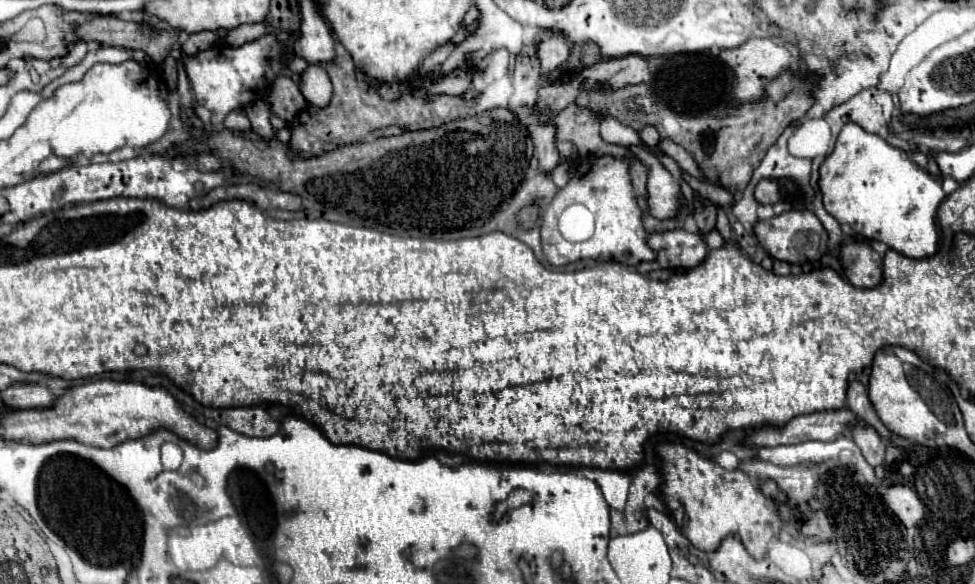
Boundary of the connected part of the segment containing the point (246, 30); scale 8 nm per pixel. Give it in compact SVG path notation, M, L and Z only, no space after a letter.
M264 22L262 24L242 24L242 26L234 28L234 30L230 30L224 40L230 46L242 46L242 44L246 44L250 40L256 40L258 36L262 36L266 32L268 32L268 26Z

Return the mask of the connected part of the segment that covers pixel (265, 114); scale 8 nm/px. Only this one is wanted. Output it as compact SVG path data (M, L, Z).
M262 100L254 102L252 106L248 106L246 114L248 114L250 122L252 122L252 130L258 136L262 136L264 140L270 140L274 136L274 130L270 126L270 108Z

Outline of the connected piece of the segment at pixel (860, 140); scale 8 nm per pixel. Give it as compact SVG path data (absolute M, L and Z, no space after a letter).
M850 122L842 128L834 152L820 168L820 190L824 196L824 208L840 224L852 226L866 240L884 242L888 248L894 248L904 256L930 256L930 252L938 248L938 224L934 216L940 202L946 198L940 180L924 172L902 150L890 146L884 138L862 130L858 124Z

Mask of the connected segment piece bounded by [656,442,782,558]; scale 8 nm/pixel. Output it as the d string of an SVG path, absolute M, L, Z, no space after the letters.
M674 442L656 446L656 456L660 458L660 474L664 480L660 484L660 500L668 508L676 528L698 550L710 552L718 548L726 536L738 534L754 558L766 554L768 542L778 538L782 520L778 520L778 514L774 512L774 502L758 492L758 484L754 484L748 474L742 470L728 472L718 466L716 460L704 458L696 450Z

